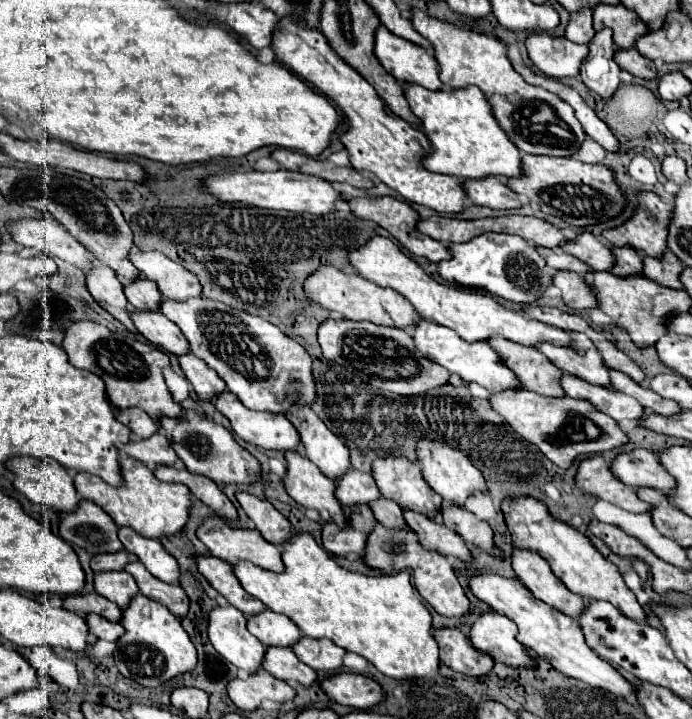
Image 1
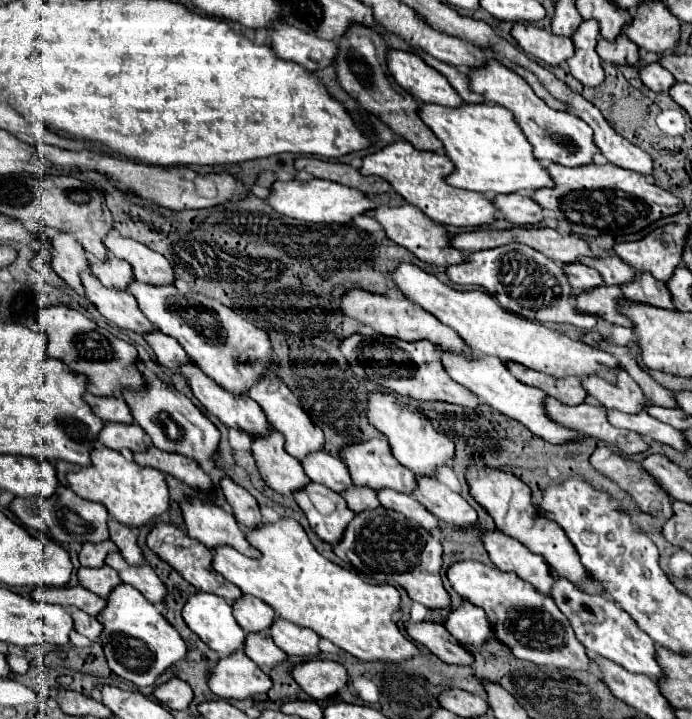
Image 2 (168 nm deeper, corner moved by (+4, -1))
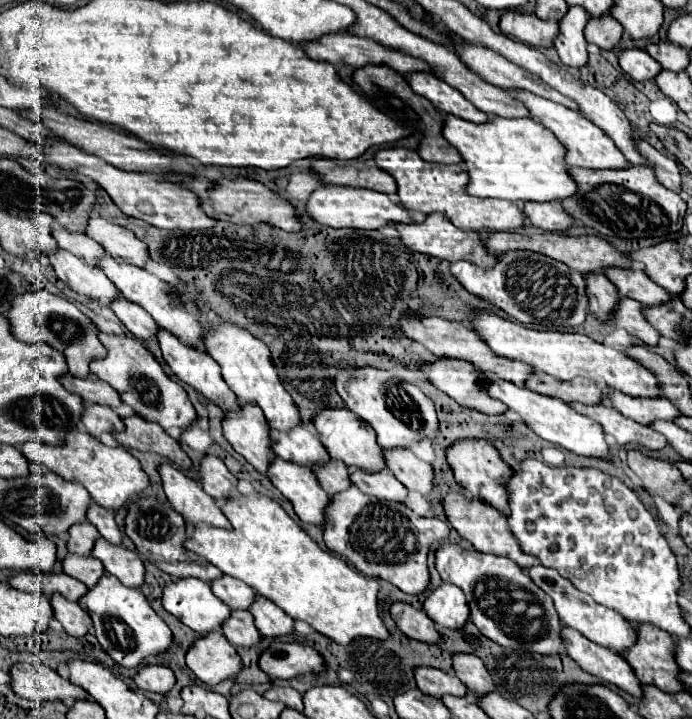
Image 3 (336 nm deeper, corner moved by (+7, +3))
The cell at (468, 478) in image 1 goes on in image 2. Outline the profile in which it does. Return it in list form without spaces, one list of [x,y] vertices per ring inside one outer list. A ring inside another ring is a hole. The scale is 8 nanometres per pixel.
[[[374,392],[370,394],[370,402],[368,402],[368,420],[388,438],[394,458],[402,466],[406,466],[412,474],[436,478],[440,466],[454,464],[454,458],[456,458],[454,442],[448,436],[438,434],[432,428],[432,424],[418,412],[418,408],[406,406],[398,402],[394,396],[384,396]]]

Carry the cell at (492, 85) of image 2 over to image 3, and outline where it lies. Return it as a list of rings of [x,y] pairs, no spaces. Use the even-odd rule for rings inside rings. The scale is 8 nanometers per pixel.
[[[513,90],[511,94],[515,94],[531,110],[533,120],[539,120],[543,126],[547,126],[559,138],[559,142],[563,142],[563,146],[567,146],[565,162],[569,166],[581,166],[581,168],[593,168],[593,170],[623,170],[623,168],[629,168],[627,158],[621,154],[621,150],[615,146],[615,142],[611,138],[607,138],[607,134],[603,134],[603,130],[599,130],[583,114],[569,110],[561,104],[555,104],[551,100],[535,98],[535,94],[527,94],[525,90]]]

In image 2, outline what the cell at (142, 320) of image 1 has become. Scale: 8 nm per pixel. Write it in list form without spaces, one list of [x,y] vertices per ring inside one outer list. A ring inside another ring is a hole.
[[[82,274],[82,284],[86,288],[88,300],[98,308],[104,318],[114,322],[118,328],[126,328],[136,334],[148,334],[150,330],[156,330],[138,308],[138,302],[132,294],[106,288],[92,274]]]

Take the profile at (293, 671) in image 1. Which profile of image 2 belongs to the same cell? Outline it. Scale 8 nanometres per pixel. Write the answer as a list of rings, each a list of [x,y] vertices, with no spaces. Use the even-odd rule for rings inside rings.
[[[248,634],[246,636],[246,656],[256,662],[264,672],[286,662],[288,656],[274,644],[270,634]]]

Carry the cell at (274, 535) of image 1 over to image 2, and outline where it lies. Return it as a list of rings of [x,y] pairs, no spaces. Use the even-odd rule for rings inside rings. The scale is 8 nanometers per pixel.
[[[224,478],[220,482],[220,488],[222,488],[228,504],[234,508],[234,516],[238,516],[240,526],[252,530],[252,528],[258,528],[262,524],[260,506],[258,506],[256,498],[248,490],[244,490],[242,486],[238,486],[230,478]]]

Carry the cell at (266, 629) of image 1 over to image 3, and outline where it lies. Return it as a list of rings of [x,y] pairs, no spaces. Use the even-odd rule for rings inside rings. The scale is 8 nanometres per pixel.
[[[225,576],[217,578],[213,582],[209,582],[213,594],[223,600],[231,610],[249,610],[251,606],[251,598],[255,598],[255,590],[251,590],[251,586],[247,586],[245,582],[233,578],[233,576]]]

